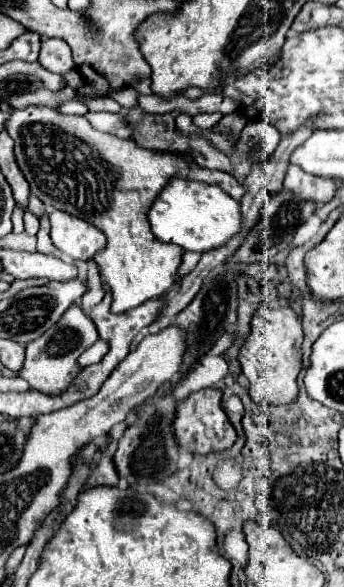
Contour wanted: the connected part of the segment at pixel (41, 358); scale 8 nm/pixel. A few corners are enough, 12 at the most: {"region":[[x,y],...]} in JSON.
{"region":[[71,304],[27,344],[19,376],[59,394],[97,342],[93,320]]}

